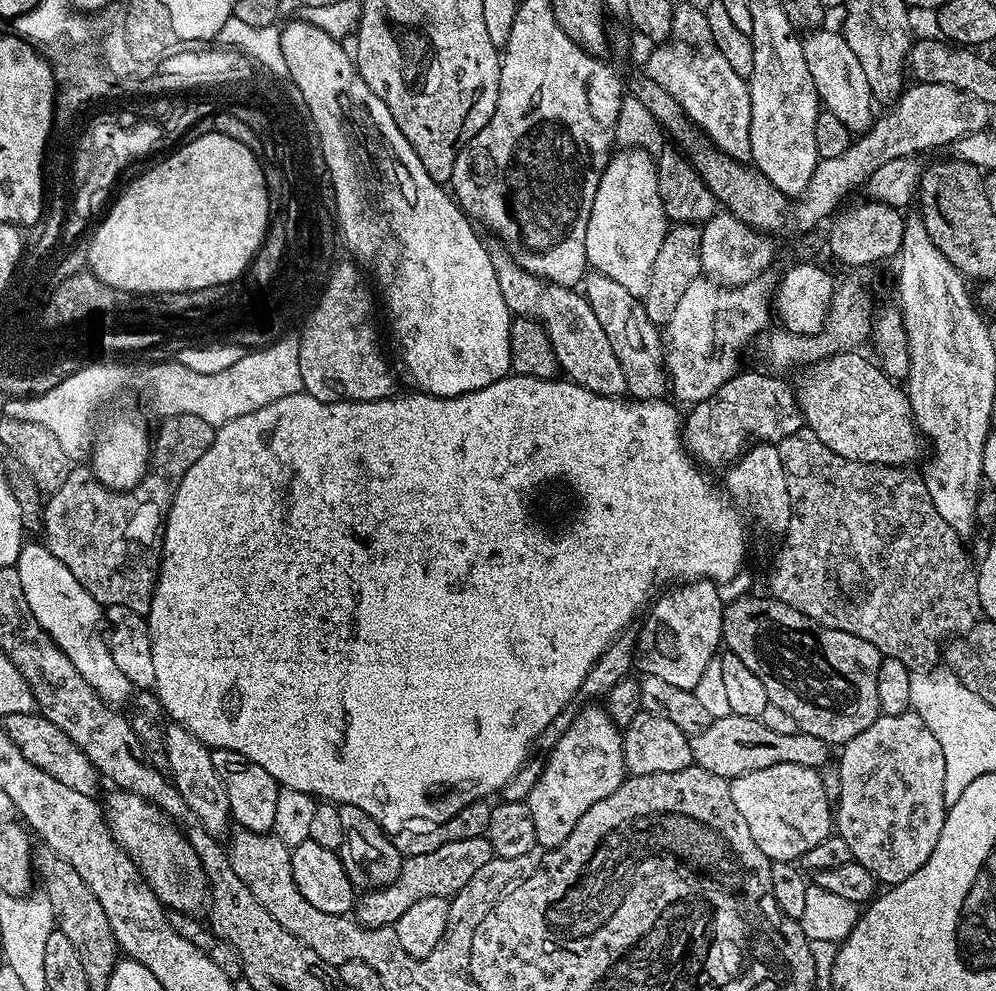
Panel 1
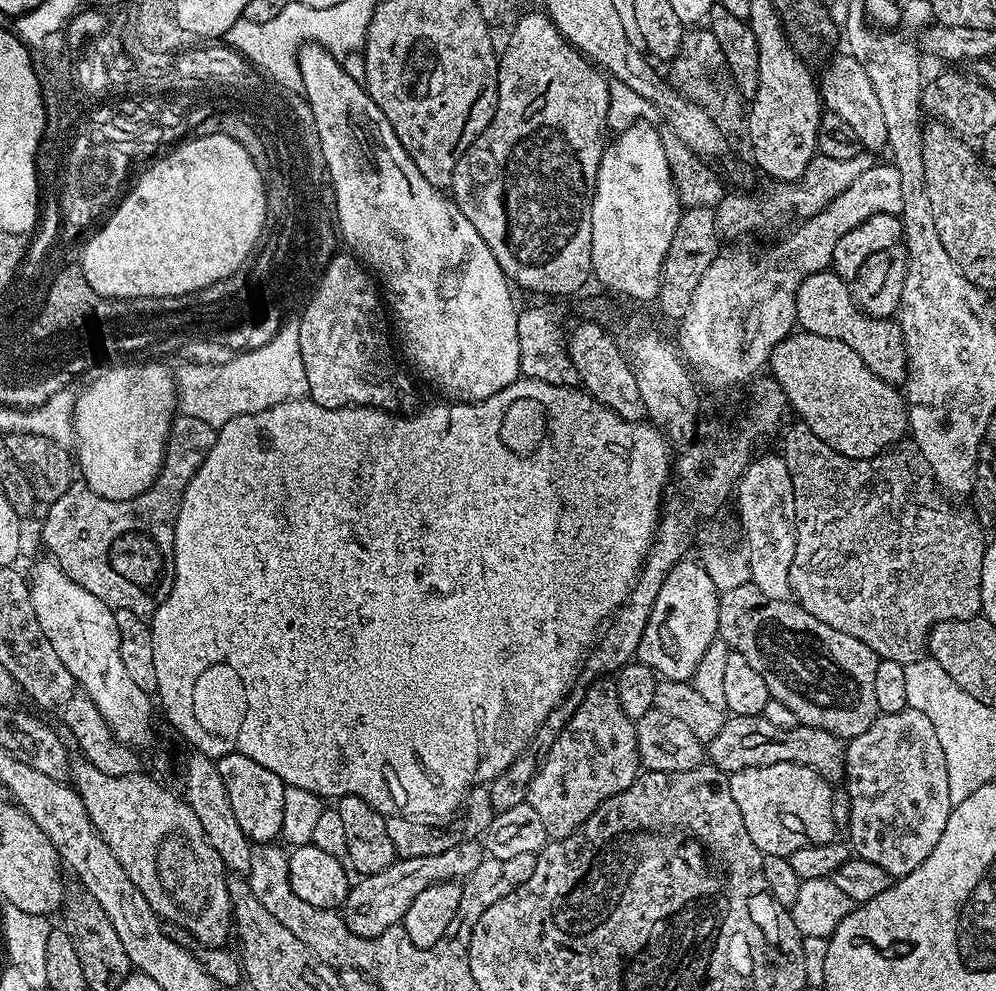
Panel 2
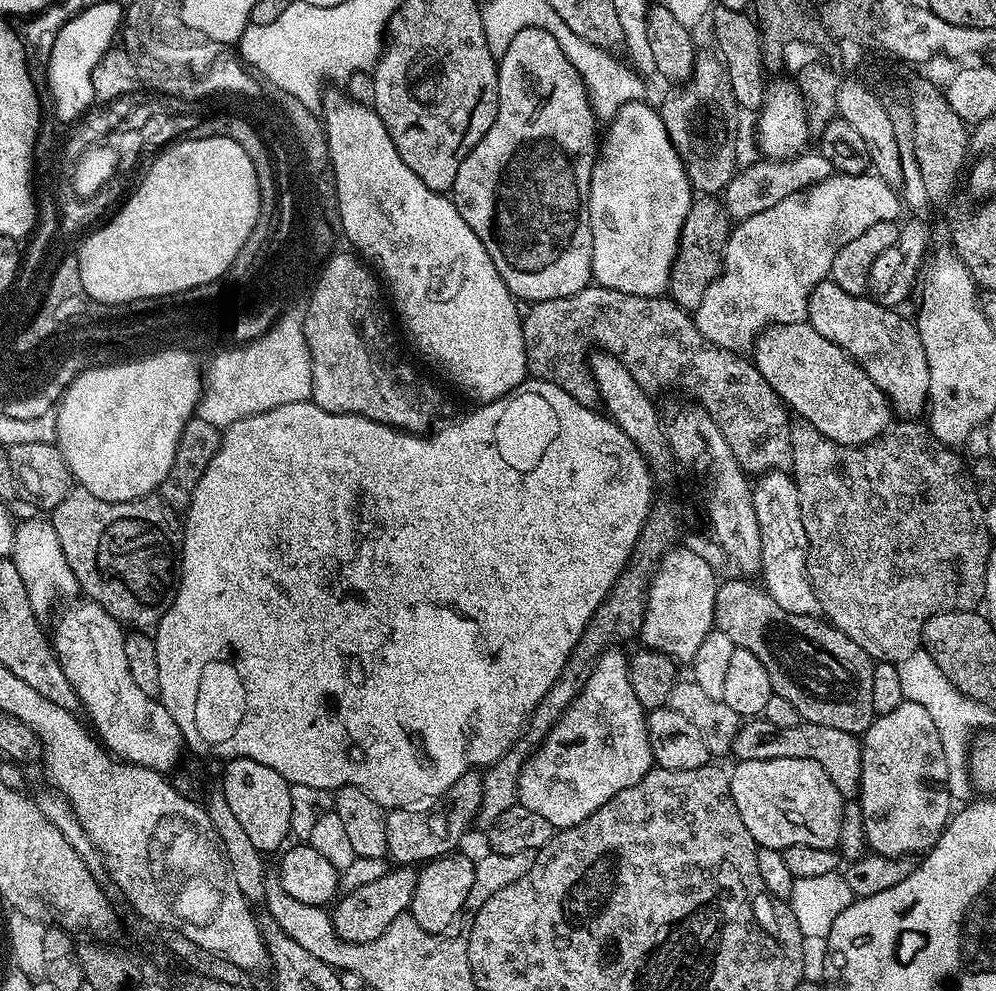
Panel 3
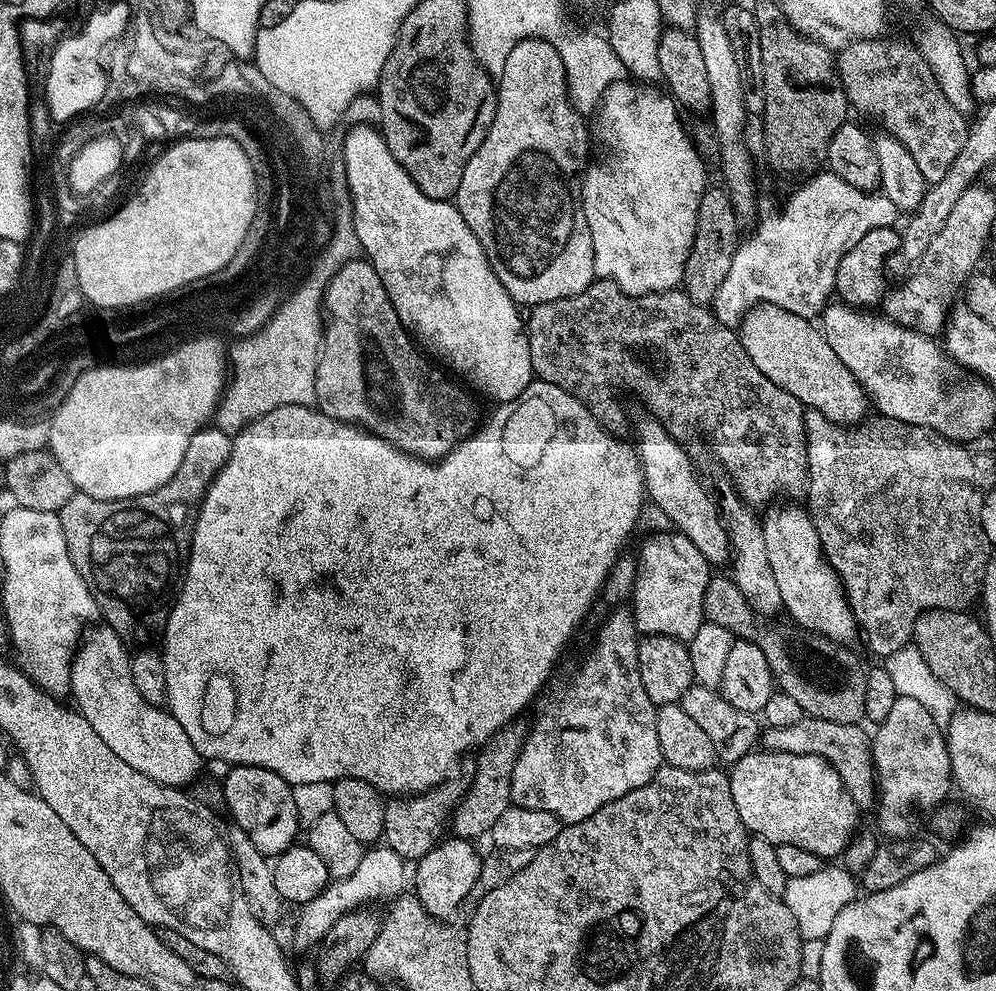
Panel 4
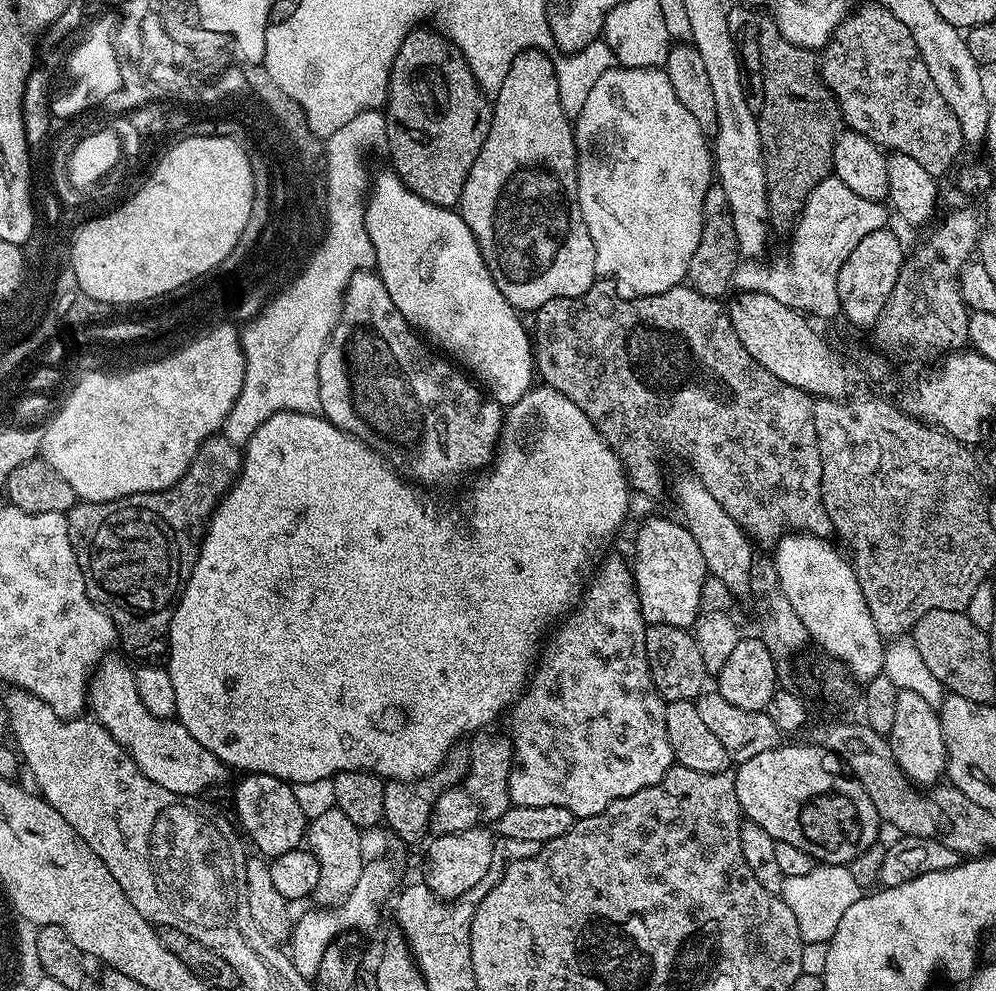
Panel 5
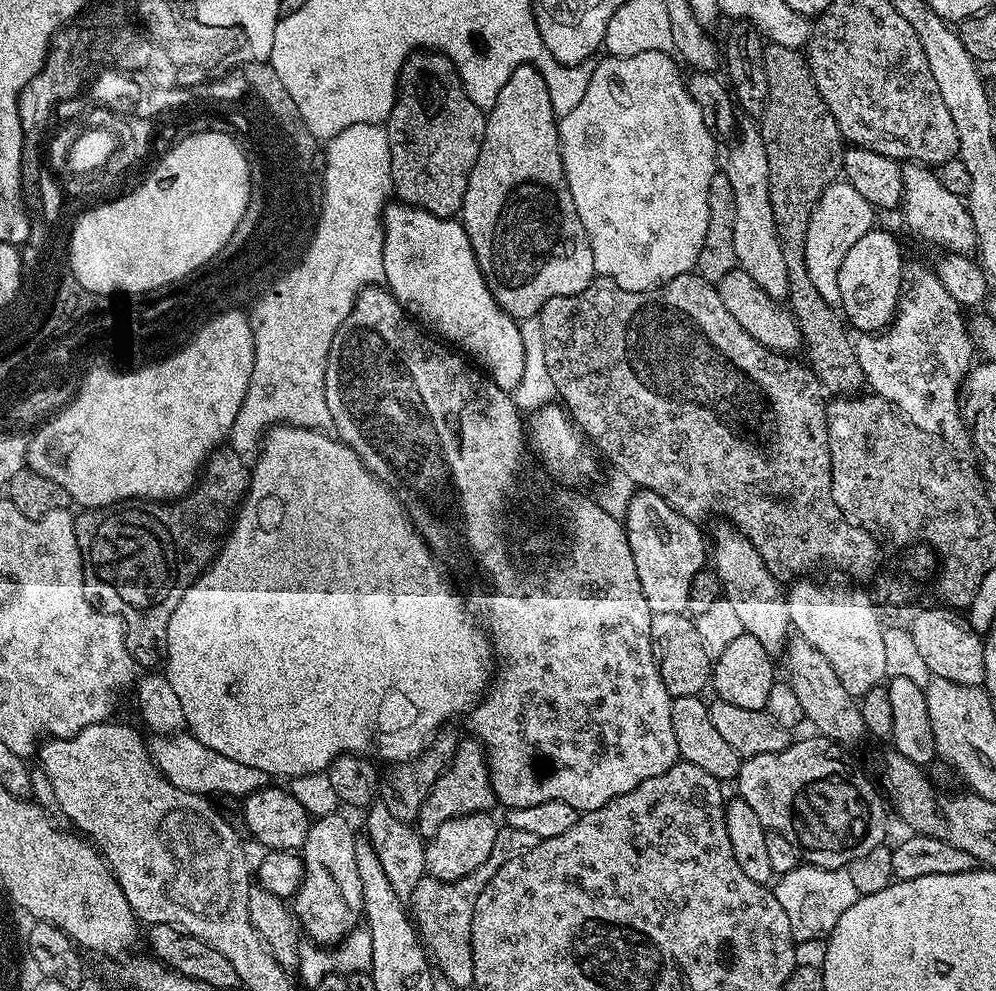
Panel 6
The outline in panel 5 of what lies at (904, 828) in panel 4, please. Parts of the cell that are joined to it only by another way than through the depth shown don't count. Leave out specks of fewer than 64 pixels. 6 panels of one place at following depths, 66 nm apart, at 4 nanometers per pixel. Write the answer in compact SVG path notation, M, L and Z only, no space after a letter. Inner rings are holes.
M900 689L894 726L888 732L886 739L892 747L892 753L898 762L898 766L907 774L913 784L917 786L932 786L945 775L948 767L948 755L946 754L946 744L942 738L940 714L930 702L926 702L926 698L922 698L922 694L914 694L914 690Z

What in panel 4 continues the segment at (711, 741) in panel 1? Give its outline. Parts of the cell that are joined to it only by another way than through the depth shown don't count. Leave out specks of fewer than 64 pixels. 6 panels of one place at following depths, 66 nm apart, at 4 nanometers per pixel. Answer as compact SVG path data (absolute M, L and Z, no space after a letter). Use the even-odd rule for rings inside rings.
M801 715L794 726L765 727L762 732L762 748L766 752L782 754L814 754L838 772L842 778L842 786L854 798L857 806L871 805L878 796L876 769L872 767L872 741L869 733L863 732L860 724L843 724L842 722L826 722L826 718L814 718Z

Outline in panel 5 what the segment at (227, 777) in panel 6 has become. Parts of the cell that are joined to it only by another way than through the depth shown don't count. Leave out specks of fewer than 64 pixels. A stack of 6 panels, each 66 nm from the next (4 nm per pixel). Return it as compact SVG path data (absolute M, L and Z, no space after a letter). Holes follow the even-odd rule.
M109 655L97 667L88 685L87 707L96 711L96 723L132 755L143 776L150 778L150 782L158 782L170 794L199 797L207 788L222 783L230 775L225 764L210 754L202 742L197 742L179 720L150 714L142 698L138 698L135 671L128 669L129 661L123 655L116 655Z

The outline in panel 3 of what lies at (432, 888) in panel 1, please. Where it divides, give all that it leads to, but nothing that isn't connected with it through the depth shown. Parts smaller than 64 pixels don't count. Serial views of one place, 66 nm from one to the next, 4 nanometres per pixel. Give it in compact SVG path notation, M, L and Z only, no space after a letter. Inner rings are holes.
M410 866L389 869L383 876L345 893L333 907L331 917L335 932L351 944L374 942L394 918L403 915L410 907L416 885L417 871Z

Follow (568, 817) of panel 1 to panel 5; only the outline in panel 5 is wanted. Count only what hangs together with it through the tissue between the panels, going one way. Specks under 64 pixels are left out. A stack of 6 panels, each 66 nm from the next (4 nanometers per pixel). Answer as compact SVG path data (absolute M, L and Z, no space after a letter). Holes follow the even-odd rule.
M608 556L604 561L602 560L599 561L600 569L598 569L598 564L595 571L591 573L580 597L580 603L559 621L558 627L547 637L538 657L538 663L535 665L524 691L520 693L520 697L516 699L515 704L511 705L510 711L507 713L509 716L506 732L512 741L512 768L508 778L508 790L512 804L562 806L566 810L570 810L570 814L574 818L602 814L602 810L606 810L606 806L610 806L610 802L614 802L618 798L626 798L630 794L638 794L638 790L646 790L646 786L654 786L654 782L662 782L662 778L674 766L670 738L666 734L668 706L658 694L650 674L650 666L646 658L648 625L642 618L642 606L636 593L636 578L633 569L630 567L629 561L627 564L620 556Z

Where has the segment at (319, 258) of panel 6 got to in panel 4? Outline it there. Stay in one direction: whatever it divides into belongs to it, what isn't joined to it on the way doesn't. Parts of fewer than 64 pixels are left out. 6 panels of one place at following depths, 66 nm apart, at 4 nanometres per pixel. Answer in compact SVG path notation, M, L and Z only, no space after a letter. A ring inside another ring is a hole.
M342 218L339 225L339 233L335 243L332 244L331 251L328 251L326 258L322 261L321 269L311 280L304 292L297 292L289 295L287 299L279 305L277 312L257 330L253 336L245 335L237 339L236 344L230 348L230 375L226 380L224 394L220 398L220 403L216 409L214 417L215 427L229 434L241 432L245 426L252 424L262 414L270 414L278 406L290 406L291 404L306 404L309 406L316 403L316 364L320 361L320 345L322 339L317 335L317 308L316 302L319 300L319 291L324 277L332 272L335 264L339 264L347 256L352 256L353 249L356 249L358 238L349 231L349 219Z

